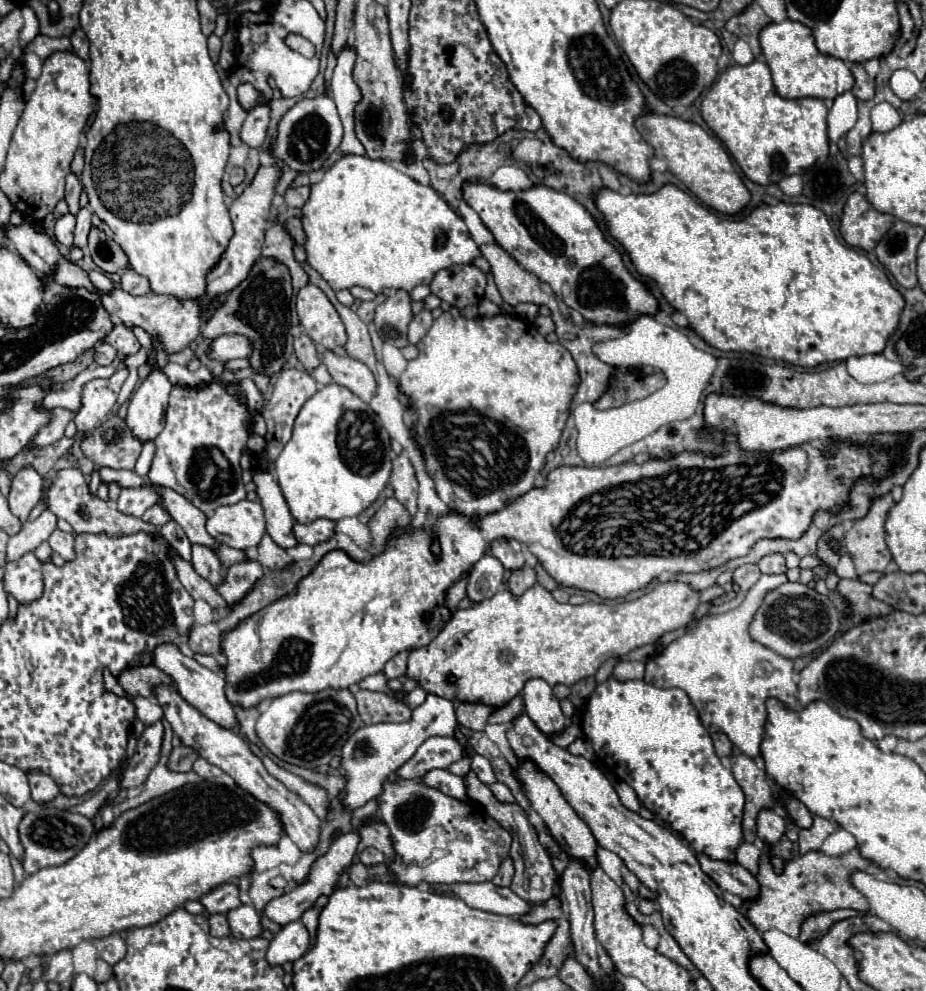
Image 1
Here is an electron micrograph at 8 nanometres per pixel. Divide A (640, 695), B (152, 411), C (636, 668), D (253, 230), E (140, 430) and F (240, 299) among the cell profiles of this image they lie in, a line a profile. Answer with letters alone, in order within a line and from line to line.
A
B E
C
D
F

